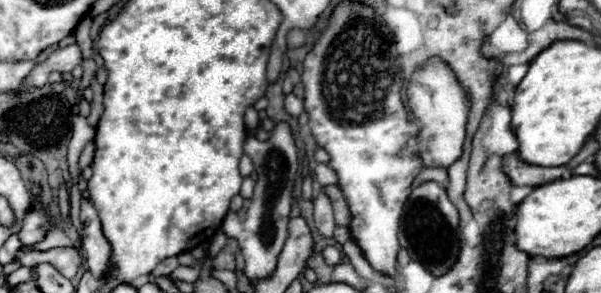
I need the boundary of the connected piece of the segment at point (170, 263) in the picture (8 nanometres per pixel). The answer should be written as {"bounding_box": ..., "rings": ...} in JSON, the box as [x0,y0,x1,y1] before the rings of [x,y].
{"bounding_box":[153,256,179,276],"rings":[[[171,256],[171,258],[165,258],[161,264],[157,264],[157,268],[153,270],[153,274],[155,274],[155,276],[169,276],[177,266],[179,266],[177,258]]]}

